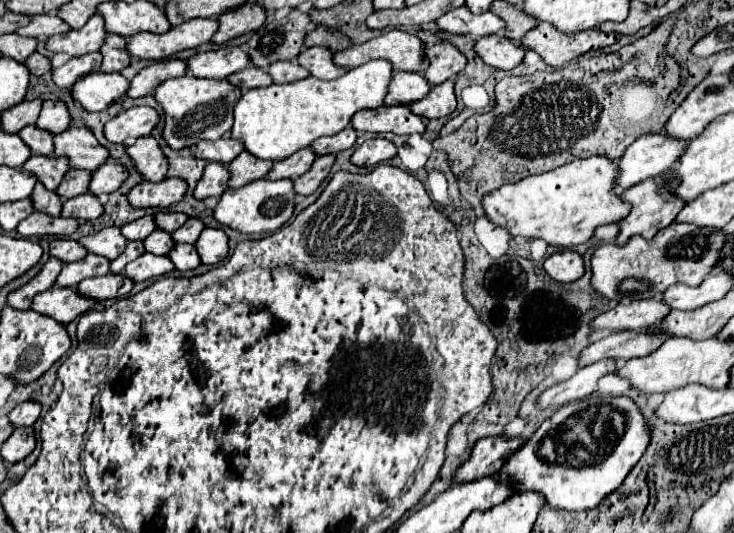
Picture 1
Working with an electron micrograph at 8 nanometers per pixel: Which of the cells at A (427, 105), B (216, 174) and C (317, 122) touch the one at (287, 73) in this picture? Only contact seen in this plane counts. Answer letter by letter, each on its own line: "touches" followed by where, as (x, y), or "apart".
A: apart
B: apart
C: touches (291, 81)

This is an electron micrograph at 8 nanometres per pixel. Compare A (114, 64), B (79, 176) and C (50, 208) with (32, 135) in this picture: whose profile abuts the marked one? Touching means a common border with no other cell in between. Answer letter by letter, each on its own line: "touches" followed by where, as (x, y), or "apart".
A: apart
B: apart
C: apart

